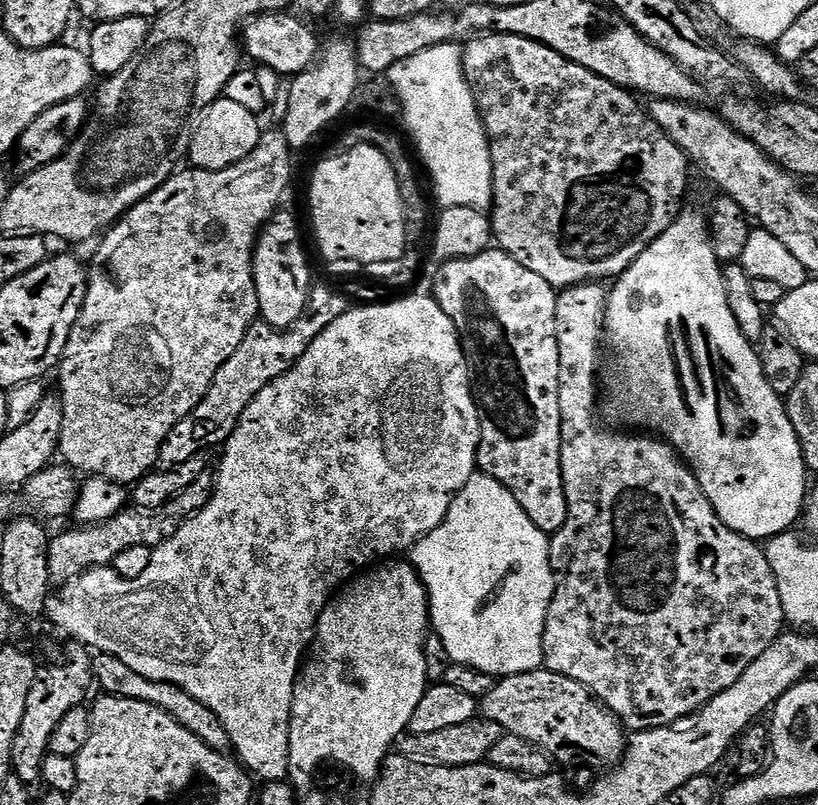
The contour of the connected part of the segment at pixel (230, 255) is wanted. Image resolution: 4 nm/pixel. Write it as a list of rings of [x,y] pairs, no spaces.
[[[265,131],[251,154],[226,170],[211,172],[189,167],[188,172],[177,171],[162,187],[154,190],[154,194],[150,194],[145,200],[134,205],[127,214],[121,216],[103,235],[97,256],[88,268],[86,302],[82,306],[78,322],[74,322],[74,330],[70,330],[66,350],[58,365],[58,373],[60,372],[58,399],[62,410],[62,434],[58,452],[63,463],[69,468],[80,474],[88,472],[84,474],[89,477],[101,476],[114,484],[132,486],[157,467],[162,442],[166,442],[170,430],[174,430],[174,426],[178,426],[178,422],[182,422],[182,418],[189,416],[194,406],[202,402],[202,398],[210,390],[210,382],[214,382],[214,374],[218,374],[226,358],[230,358],[230,354],[234,354],[234,350],[242,346],[246,330],[250,330],[250,326],[257,323],[260,307],[254,286],[252,255],[260,231],[276,215],[281,207],[280,199],[283,198],[284,191],[292,180],[292,156],[294,149],[286,142],[283,131]]]

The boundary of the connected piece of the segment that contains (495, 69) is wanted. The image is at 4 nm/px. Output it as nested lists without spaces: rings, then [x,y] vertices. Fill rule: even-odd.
[[[486,34],[485,36],[474,36],[471,40],[467,41],[463,45],[462,55],[464,57],[464,76],[468,79],[468,85],[471,86],[475,95],[476,106],[480,110],[481,120],[484,121],[484,133],[488,135],[488,145],[490,146],[490,154],[492,155],[492,207],[490,209],[490,219],[492,221],[492,239],[495,247],[499,248],[501,252],[510,254],[510,258],[514,258],[514,262],[522,262],[522,266],[526,266],[526,270],[534,270],[534,274],[538,274],[541,278],[546,278],[546,282],[550,282],[550,286],[557,290],[573,288],[576,284],[608,282],[617,276],[621,276],[674,223],[677,216],[680,215],[682,209],[685,207],[684,195],[688,192],[688,168],[690,169],[688,155],[664,133],[662,126],[658,126],[658,122],[654,122],[652,115],[646,111],[645,105],[643,108],[639,104],[641,101],[629,89],[620,88],[614,82],[610,82],[606,78],[602,78],[598,74],[594,74],[590,70],[586,70],[582,66],[570,62],[565,56],[558,54],[554,49],[547,48],[545,44],[539,44],[530,38],[511,36],[510,34]]]

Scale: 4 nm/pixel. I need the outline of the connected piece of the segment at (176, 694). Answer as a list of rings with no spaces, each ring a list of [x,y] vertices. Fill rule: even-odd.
[[[101,652],[92,656],[92,674],[98,688],[101,688],[99,690],[101,693],[130,698],[138,702],[150,702],[150,706],[158,706],[162,710],[166,710],[166,714],[170,714],[170,718],[174,718],[182,726],[186,726],[186,730],[190,730],[190,734],[202,738],[202,742],[206,742],[214,750],[223,753],[229,751],[230,741],[218,714],[214,714],[214,710],[210,710],[210,706],[202,706],[202,702],[198,702],[198,698],[186,694],[186,690],[182,690],[170,682],[154,682],[150,678],[142,678],[142,674],[138,674],[138,670],[130,670],[130,666],[126,666],[126,662],[114,658],[109,652]]]

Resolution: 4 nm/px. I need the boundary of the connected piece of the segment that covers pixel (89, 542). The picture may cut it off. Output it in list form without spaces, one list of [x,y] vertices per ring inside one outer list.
[[[211,471],[198,474],[182,494],[174,494],[166,506],[158,506],[158,510],[146,510],[135,506],[125,506],[118,514],[100,524],[75,526],[69,532],[60,532],[51,537],[49,546],[49,574],[53,581],[67,582],[78,578],[83,572],[92,568],[112,566],[118,554],[132,546],[156,548],[162,542],[174,538],[180,527],[192,516],[197,516],[212,497],[216,486],[216,477]]]

